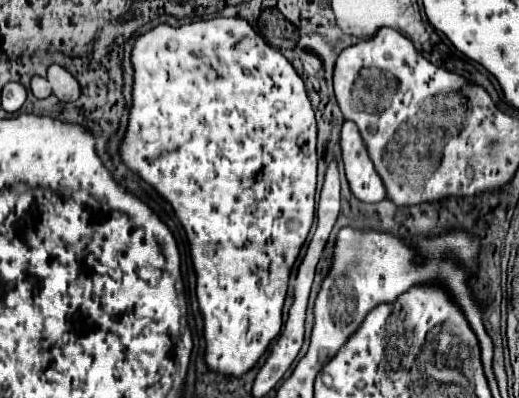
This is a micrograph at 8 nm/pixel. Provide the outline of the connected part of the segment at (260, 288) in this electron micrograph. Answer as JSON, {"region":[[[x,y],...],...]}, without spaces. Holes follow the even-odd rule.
{"region":[[[211,18],[211,20],[197,20],[185,24],[181,28],[171,28],[167,24],[159,24],[157,28],[149,30],[147,34],[139,36],[133,46],[133,68],[135,68],[135,84],[133,84],[133,110],[129,116],[127,138],[121,146],[123,162],[139,174],[145,182],[149,182],[165,200],[169,200],[175,208],[179,222],[185,226],[189,244],[191,244],[191,258],[197,272],[197,300],[205,320],[205,340],[207,340],[207,364],[221,374],[241,376],[245,374],[259,356],[269,348],[271,340],[277,338],[281,332],[283,320],[281,310],[289,286],[289,274],[293,268],[295,258],[309,234],[313,224],[313,200],[317,188],[317,122],[315,112],[311,108],[305,84],[301,76],[295,72],[291,62],[275,50],[265,38],[243,18]],[[145,136],[159,136],[159,156],[155,160],[143,158],[151,152],[151,142],[145,142]]]}

